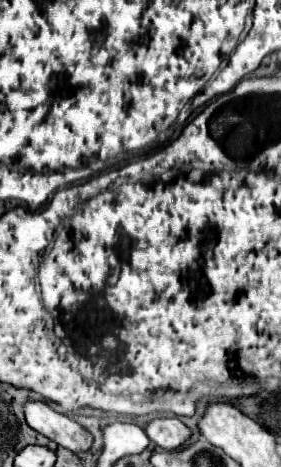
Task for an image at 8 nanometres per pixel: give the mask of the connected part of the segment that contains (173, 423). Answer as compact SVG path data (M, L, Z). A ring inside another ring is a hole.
M157 416L145 426L145 434L157 446L173 450L173 448L183 448L191 432L177 416Z

